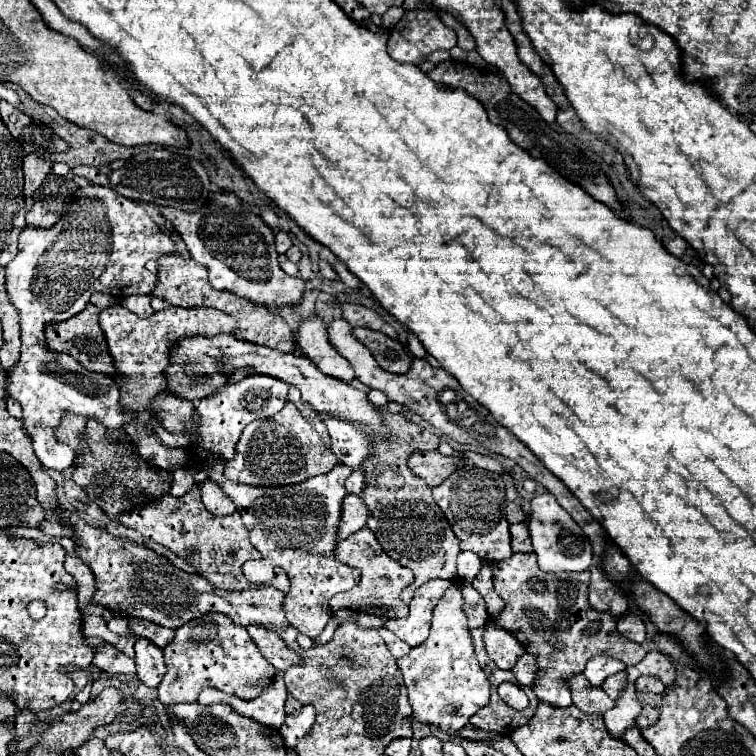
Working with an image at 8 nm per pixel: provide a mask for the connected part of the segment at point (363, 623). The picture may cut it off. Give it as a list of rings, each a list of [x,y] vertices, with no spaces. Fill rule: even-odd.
[[[359,614],[357,622],[359,622],[361,628],[375,628],[375,630],[383,628],[383,624],[385,624],[383,618],[377,618],[377,616],[371,616],[371,614]]]

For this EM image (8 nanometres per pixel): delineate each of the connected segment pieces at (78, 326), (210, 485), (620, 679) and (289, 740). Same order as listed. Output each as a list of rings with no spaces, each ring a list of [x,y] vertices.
[[[89,304],[81,314],[65,320],[61,324],[49,326],[47,332],[45,332],[47,334],[47,344],[49,344],[49,348],[53,352],[65,352],[65,354],[73,356],[79,364],[83,364],[89,370],[115,376],[115,366],[111,366],[111,356],[107,352],[107,342],[105,342],[103,330],[99,328],[99,320],[97,318],[99,318],[97,306]]]
[[[207,480],[207,482],[203,482],[201,484],[201,498],[203,498],[203,504],[205,504],[205,508],[211,512],[211,514],[231,514],[231,512],[235,512],[235,506],[233,506],[233,502],[223,494],[223,490],[215,484],[215,482],[211,482],[211,480]]]
[[[617,672],[617,674],[613,674],[613,676],[607,676],[607,678],[603,680],[601,688],[607,692],[607,696],[609,696],[611,700],[615,700],[615,698],[619,698],[619,694],[623,692],[625,680],[627,680],[627,674],[625,674],[625,672]]]
[[[303,706],[301,710],[289,714],[285,718],[283,726],[279,728],[285,744],[295,748],[299,744],[299,740],[311,730],[313,722],[315,722],[315,708],[313,706]]]

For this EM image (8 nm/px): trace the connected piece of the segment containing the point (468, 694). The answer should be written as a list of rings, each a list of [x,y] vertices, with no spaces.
[[[455,582],[435,606],[429,638],[397,660],[397,668],[409,690],[413,718],[425,724],[435,724],[451,736],[455,736],[469,718],[489,702],[489,680],[473,652],[467,616],[463,612],[461,586],[463,582]]]

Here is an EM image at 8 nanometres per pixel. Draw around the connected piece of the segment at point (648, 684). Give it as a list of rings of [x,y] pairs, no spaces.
[[[639,676],[635,682],[635,688],[639,692],[651,692],[651,694],[663,694],[665,692],[663,682],[655,676]]]

